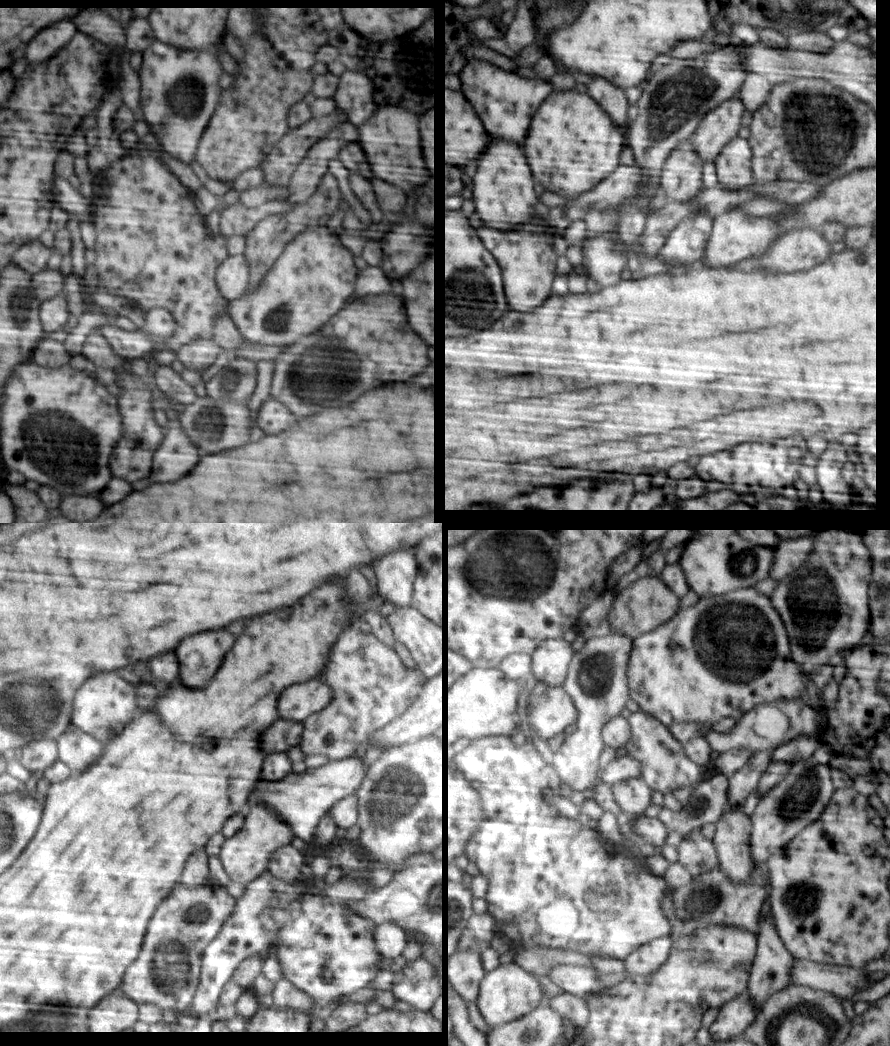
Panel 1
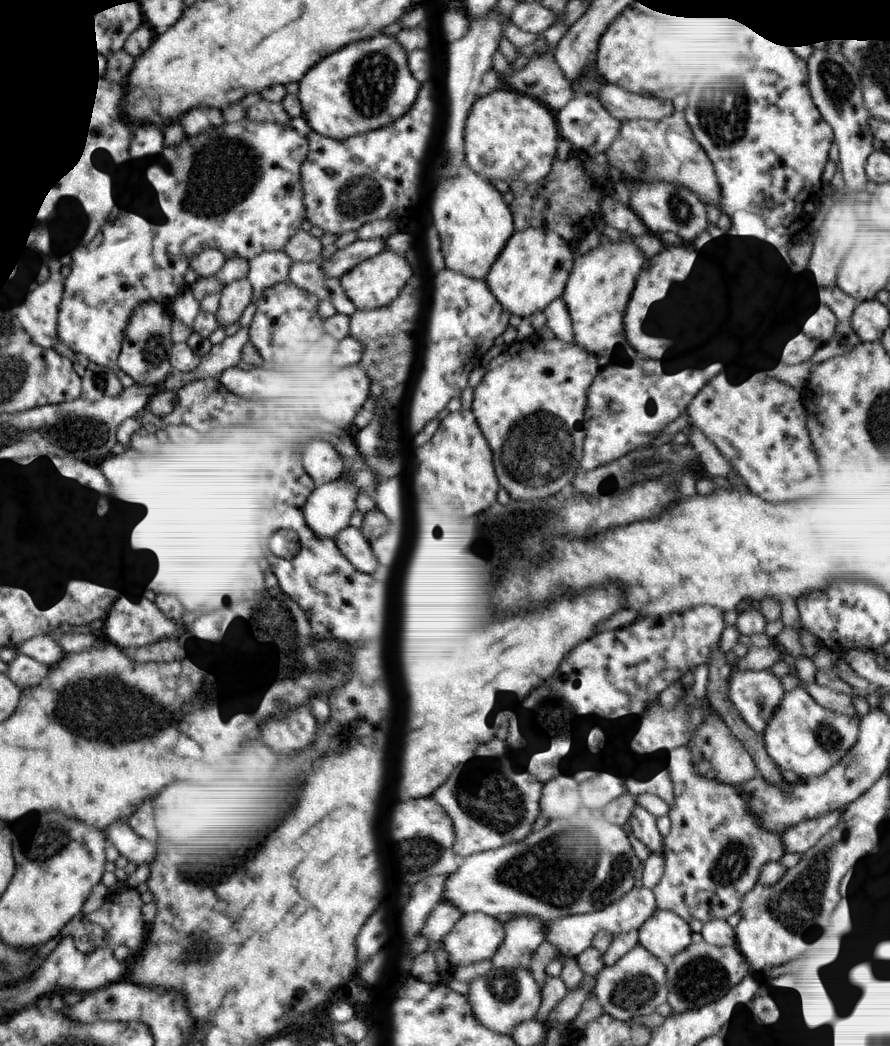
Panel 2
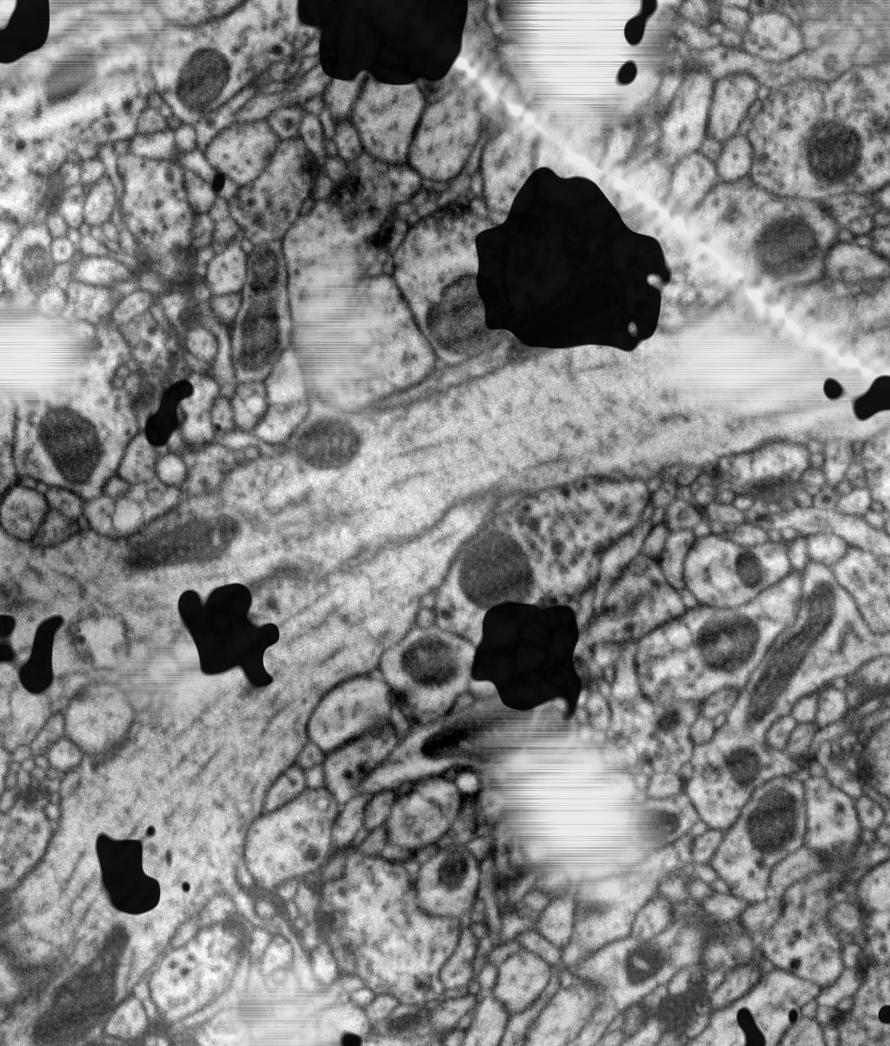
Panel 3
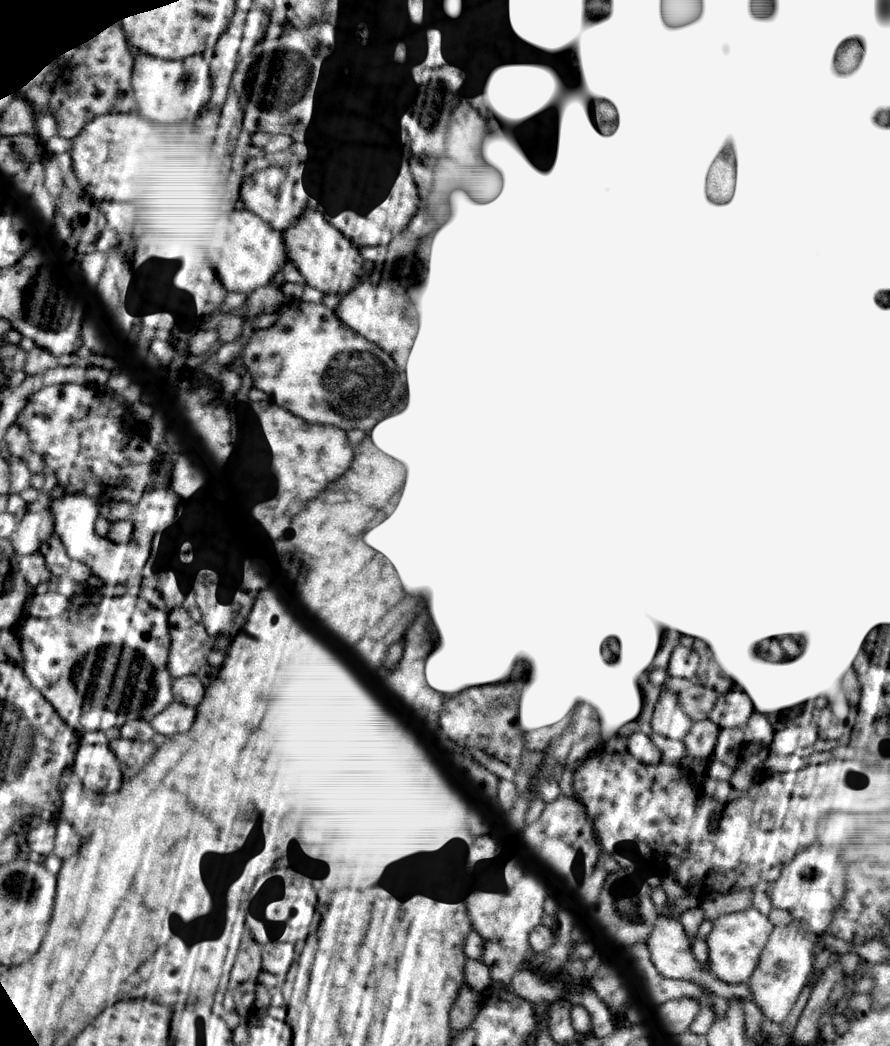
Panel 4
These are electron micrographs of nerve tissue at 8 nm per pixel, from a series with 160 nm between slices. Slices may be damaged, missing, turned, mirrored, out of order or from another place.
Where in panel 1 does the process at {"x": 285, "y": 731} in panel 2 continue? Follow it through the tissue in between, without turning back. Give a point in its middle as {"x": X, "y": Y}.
{"x": 200, "y": 657}

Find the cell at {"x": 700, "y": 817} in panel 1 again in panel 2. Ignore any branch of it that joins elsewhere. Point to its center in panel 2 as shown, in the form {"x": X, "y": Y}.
{"x": 703, "y": 974}

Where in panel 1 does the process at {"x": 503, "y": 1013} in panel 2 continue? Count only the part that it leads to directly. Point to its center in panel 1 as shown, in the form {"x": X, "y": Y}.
{"x": 427, "y": 899}

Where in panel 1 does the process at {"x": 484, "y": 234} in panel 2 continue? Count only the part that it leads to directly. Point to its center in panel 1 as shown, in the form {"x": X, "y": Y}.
{"x": 391, "y": 140}

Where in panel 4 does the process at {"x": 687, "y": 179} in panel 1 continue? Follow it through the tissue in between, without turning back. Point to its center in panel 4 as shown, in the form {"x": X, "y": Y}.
{"x": 469, "y": 141}

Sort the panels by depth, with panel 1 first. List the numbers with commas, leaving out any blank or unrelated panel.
1, 4, 3, 2

